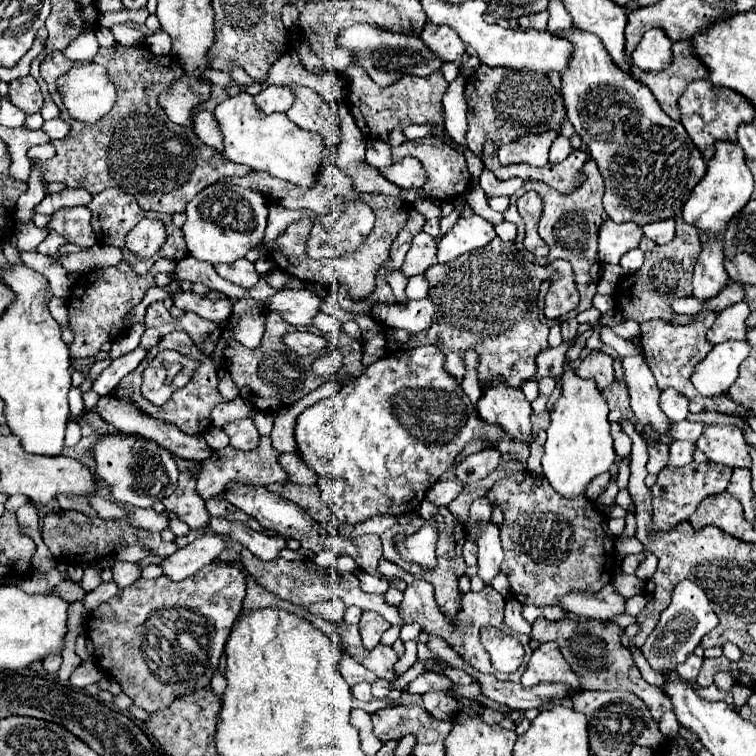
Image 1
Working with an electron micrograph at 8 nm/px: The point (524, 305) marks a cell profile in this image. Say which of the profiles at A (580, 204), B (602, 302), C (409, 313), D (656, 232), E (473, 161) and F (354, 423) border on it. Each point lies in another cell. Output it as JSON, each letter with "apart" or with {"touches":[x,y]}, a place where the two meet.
{"A":{"touches":[521,253]},"B":"apart","C":{"touches":[431,318]},"D":"apart","E":"apart","F":{"touches":[443,353]}}

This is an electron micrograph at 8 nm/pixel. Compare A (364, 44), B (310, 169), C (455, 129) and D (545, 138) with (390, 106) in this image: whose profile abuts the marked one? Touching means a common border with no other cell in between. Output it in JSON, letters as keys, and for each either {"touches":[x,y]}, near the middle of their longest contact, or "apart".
{"A":{"touches":[396,81]},"B":"apart","C":{"touches":[443,104]},"D":"apart"}

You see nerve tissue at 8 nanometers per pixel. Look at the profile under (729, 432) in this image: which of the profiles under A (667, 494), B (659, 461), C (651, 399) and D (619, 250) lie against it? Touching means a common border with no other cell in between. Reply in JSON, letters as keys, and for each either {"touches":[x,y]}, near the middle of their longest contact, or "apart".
{"A":{"touches":[719,463]},"B":"apart","C":"apart","D":"apart"}

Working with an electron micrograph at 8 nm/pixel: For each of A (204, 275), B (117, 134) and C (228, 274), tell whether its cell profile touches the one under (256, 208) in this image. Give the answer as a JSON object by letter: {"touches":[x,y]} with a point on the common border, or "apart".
{"A":{"touches":[201,259]},"B":{"touches":[200,191]},"C":{"touches":[231,262]}}

